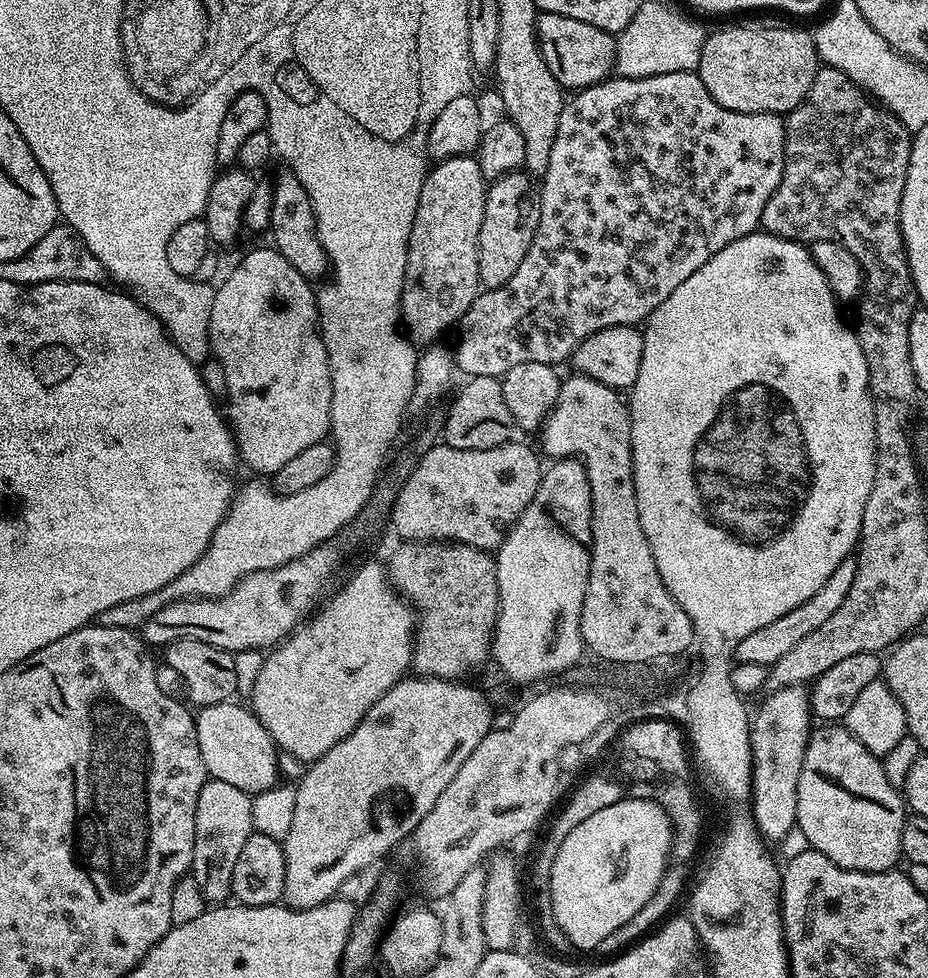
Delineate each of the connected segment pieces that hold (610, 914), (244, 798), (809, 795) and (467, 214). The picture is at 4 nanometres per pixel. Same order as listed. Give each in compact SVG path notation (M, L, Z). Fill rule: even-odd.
M616 800L610 806L602 806L598 814L591 815L575 826L574 830L570 830L554 858L549 876L549 892L554 918L569 939L571 947L581 948L584 952L591 948L599 949L600 943L614 930L626 926L626 922L630 922L630 918L634 918L634 914L638 914L638 910L642 910L642 906L646 906L646 902L650 902L658 890L664 871L670 866L668 851L671 853L673 848L672 820L656 800Z
M207 779L195 806L195 844L191 873L207 903L225 903L232 893L234 865L246 842L253 835L252 801L249 793L228 782Z
M820 726L820 729L817 727L811 733L798 779L797 818L795 825L795 827L802 830L802 834L806 834L809 849L826 854L826 858L830 858L830 862L834 862L840 868L845 868L846 870L891 872L899 865L896 863L901 863L902 860L902 830L904 829L905 819L906 805L903 795L894 786L890 786L890 782L884 773L881 757L870 754L870 750L866 750L866 746L862 746L862 742L858 742L858 738L854 738L854 734L850 734L847 728L843 726Z
M475 155L451 156L433 163L422 182L422 194L418 194L418 210L414 214L414 226L408 239L406 278L402 301L402 324L407 335L417 345L427 346L441 339L448 327L459 325L482 291L478 274L478 234L482 230L482 214L486 206L488 184L478 166Z

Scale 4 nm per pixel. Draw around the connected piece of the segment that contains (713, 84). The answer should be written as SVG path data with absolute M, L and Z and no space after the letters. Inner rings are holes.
M720 28L705 35L698 74L710 98L714 98L718 106L726 106L726 110L742 114L787 114L806 98L817 67L816 42L811 31L803 32L800 28Z

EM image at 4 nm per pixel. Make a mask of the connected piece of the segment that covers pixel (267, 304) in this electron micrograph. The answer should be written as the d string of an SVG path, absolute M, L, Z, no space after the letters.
M275 247L256 248L253 252L248 252L236 264L236 269L229 274L228 277L219 281L216 293L214 294L214 306L210 309L210 352L214 357L215 363L222 368L225 374L227 415L230 417L230 427L233 436L236 437L236 450L241 461L244 460L253 468L253 473L267 474L276 473L286 465L290 459L297 457L302 450L307 450L310 446L321 443L329 435L332 419L330 418L330 410L332 409L332 379L330 378L330 366L328 365L328 355L324 349L324 338L320 335L320 309L318 307L318 296L314 291L313 285L302 274L298 274L298 270L294 270L294 266L290 266L290 262L286 262L286 258L282 258L282 254L277 252Z

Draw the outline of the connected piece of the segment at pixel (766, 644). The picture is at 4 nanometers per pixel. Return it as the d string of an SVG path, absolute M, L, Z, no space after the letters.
M855 555L847 556L838 566L838 570L834 570L834 574L830 574L830 578L826 578L826 582L818 586L818 594L814 594L814 598L806 598L802 606L794 606L794 610L789 610L788 613L782 614L782 618L754 630L754 634L746 634L746 638L742 638L742 642L738 642L734 649L735 663L757 663L768 668L774 662L778 662L778 658L783 658L797 642L802 642L806 634L811 634L812 631L818 630L818 626L823 626L833 616L834 610L842 606L842 601L846 599L850 585L854 582L855 569Z

